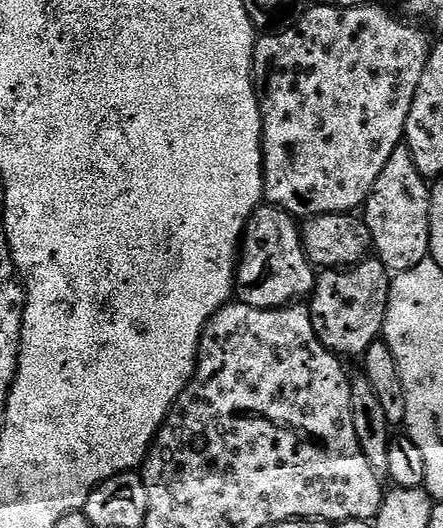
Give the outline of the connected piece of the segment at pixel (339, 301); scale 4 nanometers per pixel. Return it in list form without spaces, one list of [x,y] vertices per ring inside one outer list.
[[[369,257],[355,263],[347,269],[324,269],[317,274],[316,289],[310,296],[310,310],[312,312],[312,324],[326,349],[334,354],[347,357],[347,355],[363,356],[366,349],[370,349],[372,343],[381,338],[386,321],[386,309],[388,298],[392,288],[393,276],[384,268],[382,261],[375,257]]]

